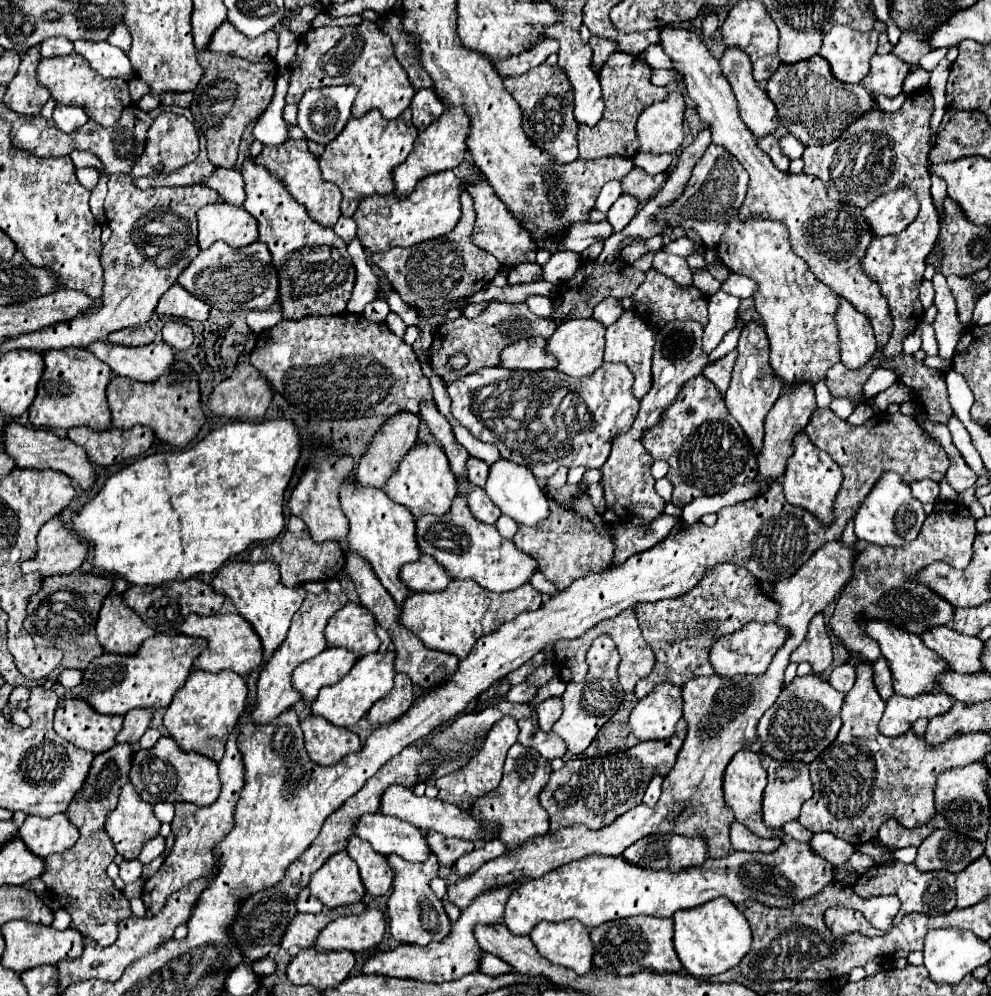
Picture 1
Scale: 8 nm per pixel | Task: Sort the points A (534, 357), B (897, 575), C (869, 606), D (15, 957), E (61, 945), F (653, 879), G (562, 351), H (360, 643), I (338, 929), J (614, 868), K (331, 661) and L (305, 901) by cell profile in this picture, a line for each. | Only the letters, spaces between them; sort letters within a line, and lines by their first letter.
A
B C
D E
F J
G
H
I
K
L

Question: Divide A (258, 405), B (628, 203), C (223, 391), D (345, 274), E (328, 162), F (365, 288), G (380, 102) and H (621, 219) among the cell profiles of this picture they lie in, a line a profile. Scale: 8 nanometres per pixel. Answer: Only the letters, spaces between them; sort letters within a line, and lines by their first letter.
A C
B H
D
E
F
G

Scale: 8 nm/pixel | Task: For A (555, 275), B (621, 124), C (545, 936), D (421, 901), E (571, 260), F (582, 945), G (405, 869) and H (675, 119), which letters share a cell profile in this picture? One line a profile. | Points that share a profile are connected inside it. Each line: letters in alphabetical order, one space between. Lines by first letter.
A E
B
C F
D G
H

